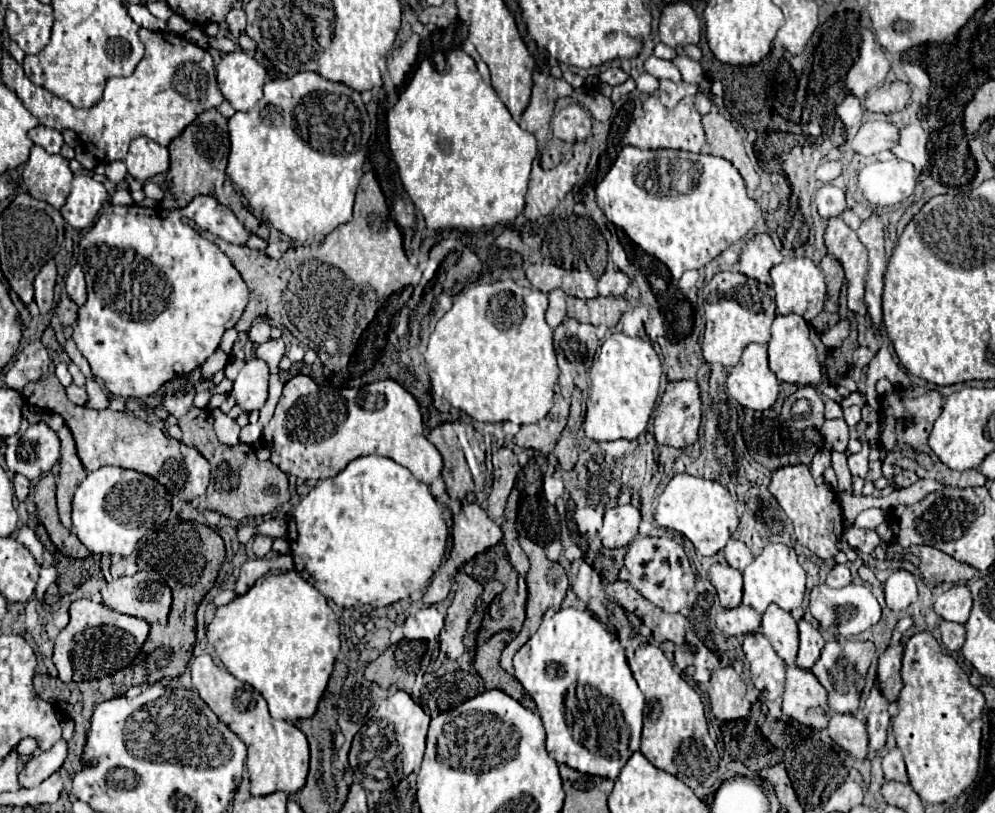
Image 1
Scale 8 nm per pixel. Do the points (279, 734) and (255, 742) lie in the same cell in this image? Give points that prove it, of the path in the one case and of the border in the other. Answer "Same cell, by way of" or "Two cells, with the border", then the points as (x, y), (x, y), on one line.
Same cell, by way of (282, 744)

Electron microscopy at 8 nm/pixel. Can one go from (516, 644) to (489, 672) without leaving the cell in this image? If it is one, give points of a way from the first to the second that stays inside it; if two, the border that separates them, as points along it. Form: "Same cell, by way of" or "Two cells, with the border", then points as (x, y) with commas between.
Two cells, with the border (513, 673), (506, 672), (500, 666), (500, 658), (502, 652), (504, 651), (504, 648), (510, 642), (512, 642), (514, 638), (516, 638), (517, 634)

